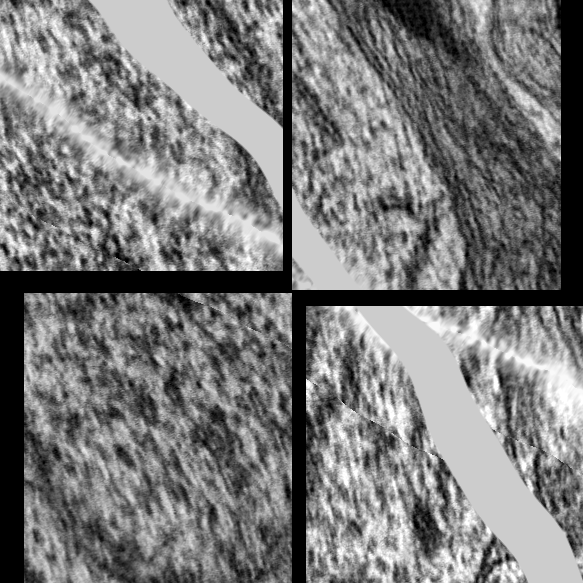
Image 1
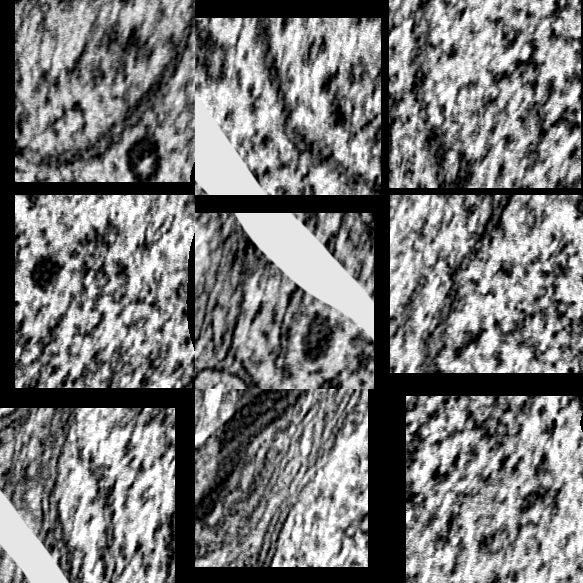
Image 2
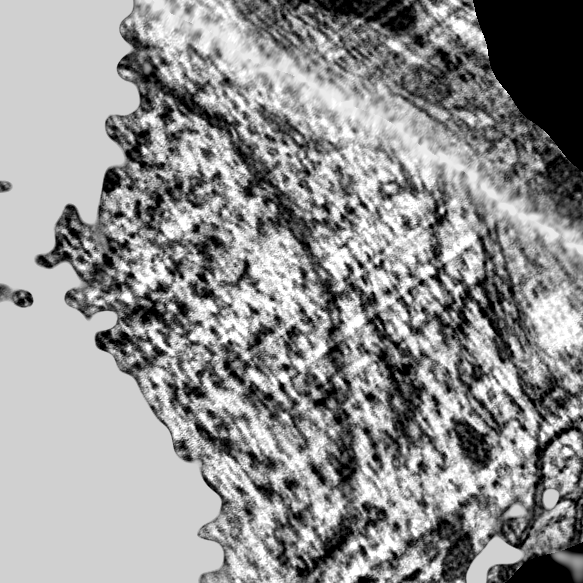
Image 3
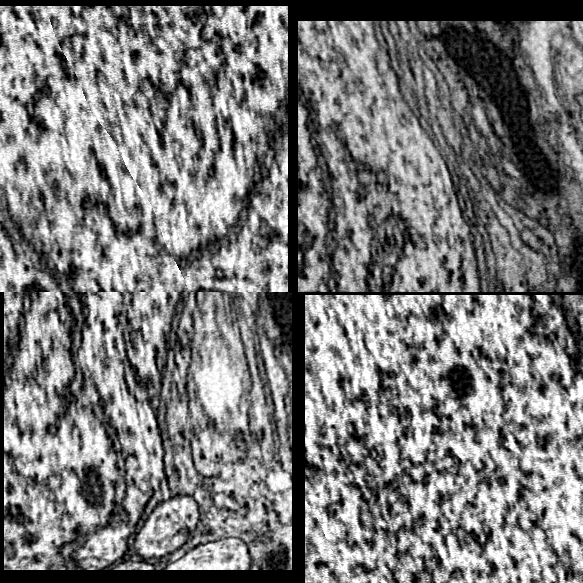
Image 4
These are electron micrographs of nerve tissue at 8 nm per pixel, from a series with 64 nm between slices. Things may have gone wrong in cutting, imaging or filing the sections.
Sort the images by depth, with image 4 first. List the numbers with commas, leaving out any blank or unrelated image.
4, 2, 3, 1

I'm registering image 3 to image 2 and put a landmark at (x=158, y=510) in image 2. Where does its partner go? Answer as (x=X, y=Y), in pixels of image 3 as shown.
(x=393, y=282)

